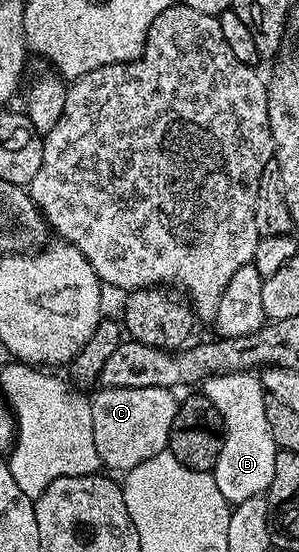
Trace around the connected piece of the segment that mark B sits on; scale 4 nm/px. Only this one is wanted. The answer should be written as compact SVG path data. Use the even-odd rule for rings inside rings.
M219 371L202 382L201 392L223 417L223 446L213 470L221 495L225 495L228 503L238 503L266 494L273 483L277 446L269 427L269 419L265 415L268 394L262 380L251 371Z

